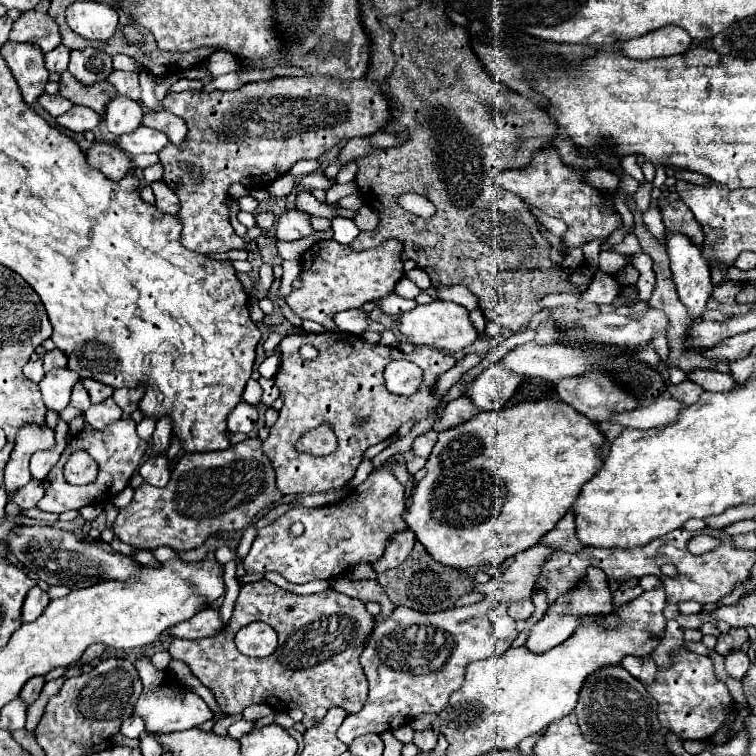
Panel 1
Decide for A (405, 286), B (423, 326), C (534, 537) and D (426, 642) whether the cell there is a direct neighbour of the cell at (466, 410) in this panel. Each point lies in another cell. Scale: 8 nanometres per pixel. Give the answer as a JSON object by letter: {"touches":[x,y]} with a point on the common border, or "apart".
{"A":"apart","B":"apart","C":{"touches":[460,423]},"D":"apart"}

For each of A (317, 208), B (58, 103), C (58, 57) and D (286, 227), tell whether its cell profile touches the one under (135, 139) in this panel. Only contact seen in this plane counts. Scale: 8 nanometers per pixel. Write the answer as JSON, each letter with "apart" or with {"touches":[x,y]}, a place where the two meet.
{"A":"apart","B":"apart","C":"apart","D":"apart"}

